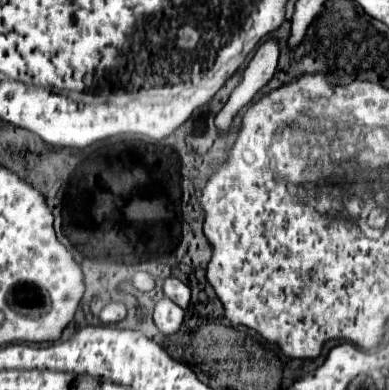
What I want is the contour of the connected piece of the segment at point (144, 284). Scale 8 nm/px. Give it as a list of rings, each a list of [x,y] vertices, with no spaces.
[[[145,271],[133,273],[133,275],[131,275],[131,283],[133,283],[133,287],[135,287],[137,291],[151,291],[151,289],[155,287],[153,277],[151,277],[149,273],[145,273]]]

